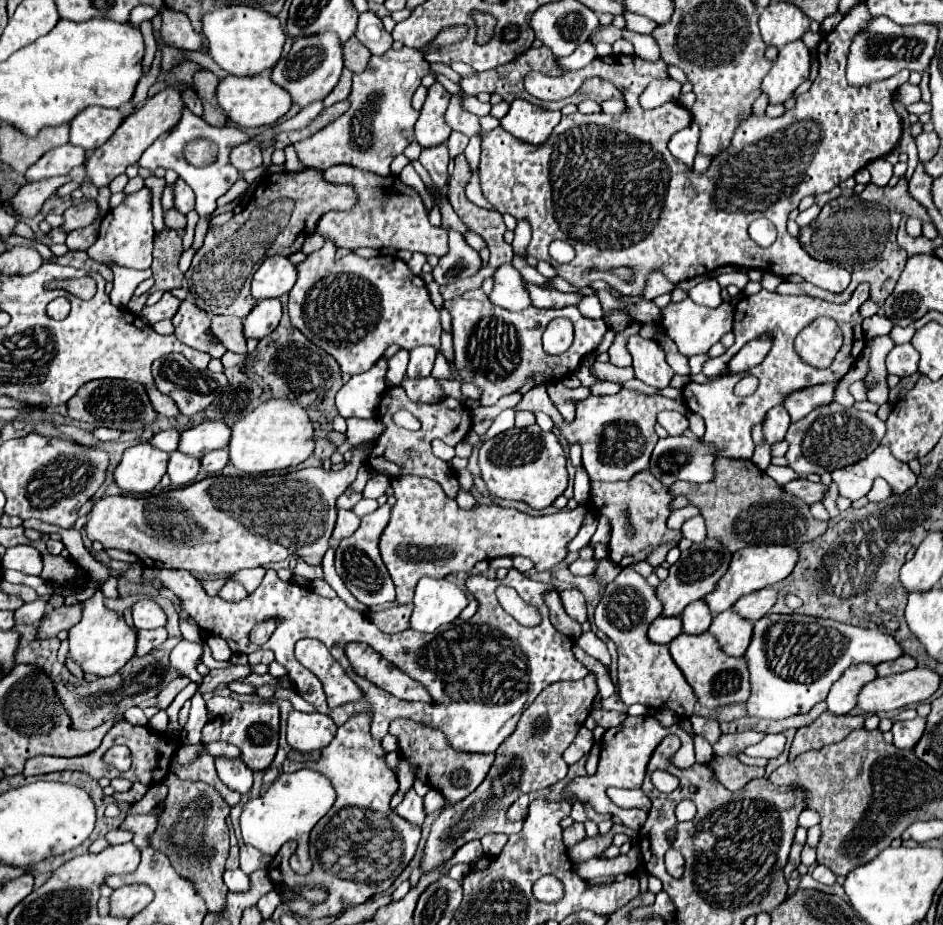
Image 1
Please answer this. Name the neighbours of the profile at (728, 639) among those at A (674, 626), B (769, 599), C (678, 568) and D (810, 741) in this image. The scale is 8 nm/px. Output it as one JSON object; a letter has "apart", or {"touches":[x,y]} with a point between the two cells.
{"A":"apart","B":{"touches":[741,616]},"C":"apart","D":"apart"}

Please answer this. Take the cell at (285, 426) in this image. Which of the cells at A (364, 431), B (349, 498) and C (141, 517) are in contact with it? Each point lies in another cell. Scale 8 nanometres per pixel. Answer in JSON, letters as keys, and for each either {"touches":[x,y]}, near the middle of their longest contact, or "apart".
{"A":"apart","B":"apart","C":{"touches":[250,475]}}

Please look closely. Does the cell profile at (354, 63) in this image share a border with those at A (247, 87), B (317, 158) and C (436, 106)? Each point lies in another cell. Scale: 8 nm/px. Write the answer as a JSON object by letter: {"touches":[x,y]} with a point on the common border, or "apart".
{"A":"apart","B":{"touches":[365,67]},"C":"apart"}

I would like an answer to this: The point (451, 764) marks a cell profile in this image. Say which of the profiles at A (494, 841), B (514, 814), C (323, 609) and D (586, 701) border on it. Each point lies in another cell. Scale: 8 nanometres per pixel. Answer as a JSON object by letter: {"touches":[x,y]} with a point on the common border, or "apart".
{"A":"apart","B":"apart","C":{"touches":[442,733]},"D":{"touches":[480,784]}}

